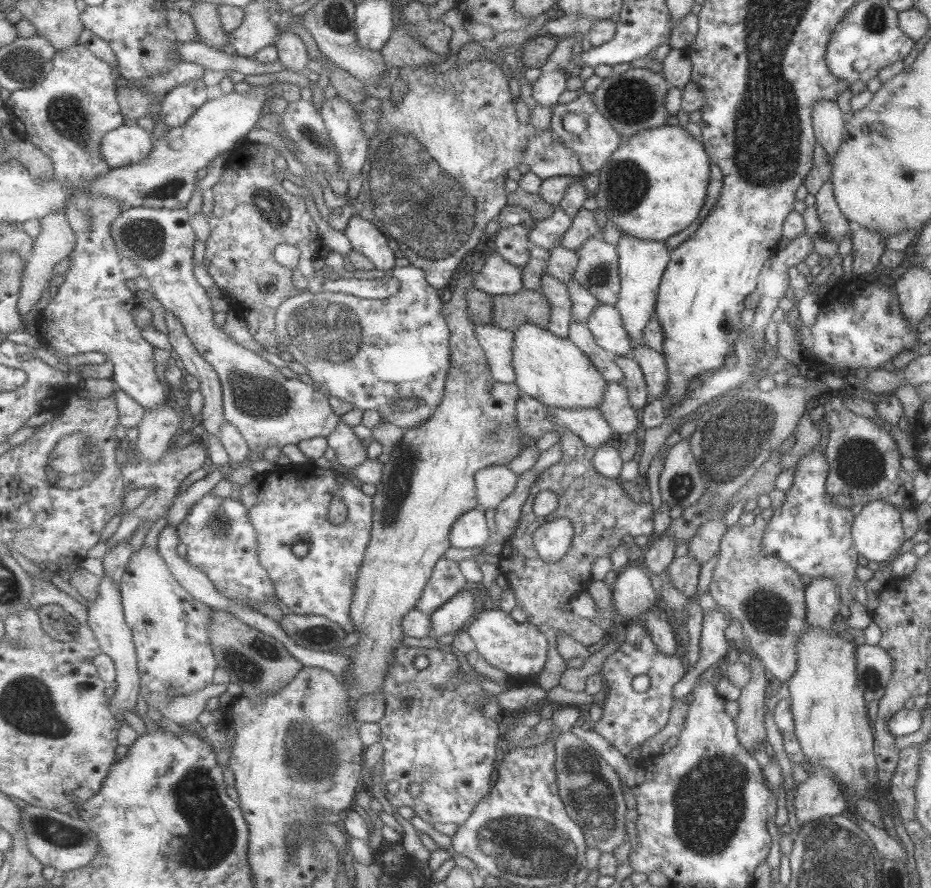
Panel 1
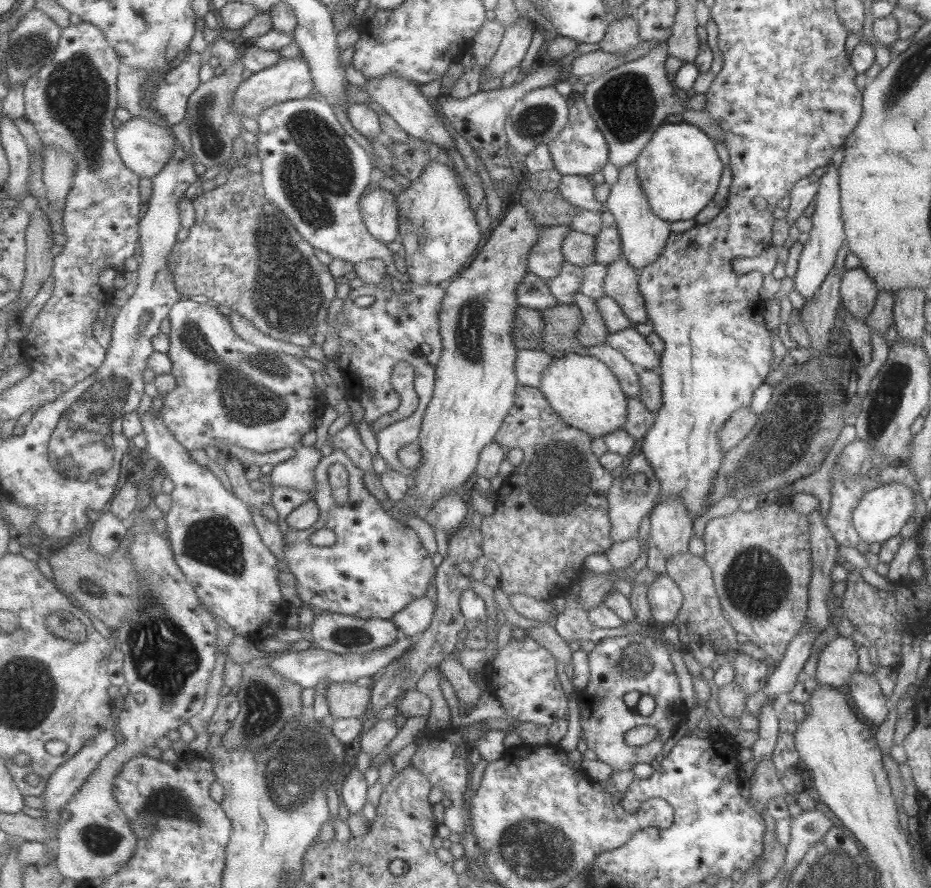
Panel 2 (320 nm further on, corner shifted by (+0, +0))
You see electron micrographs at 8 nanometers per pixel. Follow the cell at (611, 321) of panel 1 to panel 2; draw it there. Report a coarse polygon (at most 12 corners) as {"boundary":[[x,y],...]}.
{"boundary":[[634,325],[608,332],[606,344],[621,352],[637,374],[656,370],[660,355]]}

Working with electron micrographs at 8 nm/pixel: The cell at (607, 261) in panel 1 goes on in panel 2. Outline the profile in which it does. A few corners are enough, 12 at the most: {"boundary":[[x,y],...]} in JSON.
{"boundary":[[622,257],[605,268],[605,295],[632,324],[647,323],[638,272]]}

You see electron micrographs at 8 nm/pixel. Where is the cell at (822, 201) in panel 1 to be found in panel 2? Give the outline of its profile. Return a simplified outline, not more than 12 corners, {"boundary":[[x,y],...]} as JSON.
{"boundary":[[821,172],[794,290],[815,294],[846,244],[839,173]]}

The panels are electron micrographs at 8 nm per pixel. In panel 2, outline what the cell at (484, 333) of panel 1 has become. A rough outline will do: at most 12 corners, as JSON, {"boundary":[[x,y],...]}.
{"boundary":[[521,349],[517,359],[520,384],[540,389],[552,354]]}

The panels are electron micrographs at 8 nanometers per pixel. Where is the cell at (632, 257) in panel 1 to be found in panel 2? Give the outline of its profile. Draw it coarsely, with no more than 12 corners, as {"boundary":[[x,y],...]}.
{"boundary":[[635,161],[618,168],[604,210],[621,257],[657,260],[670,224],[649,208]]}

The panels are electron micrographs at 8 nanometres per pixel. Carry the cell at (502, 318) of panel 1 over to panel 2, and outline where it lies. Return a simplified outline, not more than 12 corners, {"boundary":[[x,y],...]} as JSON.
{"boundary":[[574,303],[541,312],[541,350],[554,357],[588,354],[575,338],[583,319]]}

